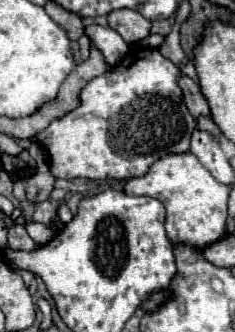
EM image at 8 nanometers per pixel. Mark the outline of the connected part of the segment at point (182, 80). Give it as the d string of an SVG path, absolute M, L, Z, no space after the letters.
M181 74L181 76L179 76L179 88L181 88L181 92L183 92L183 102L187 104L189 112L191 112L195 118L201 116L201 114L209 114L207 100L203 98L203 94L201 94L201 90L199 90L199 86L197 86L195 80L191 80L189 76Z

